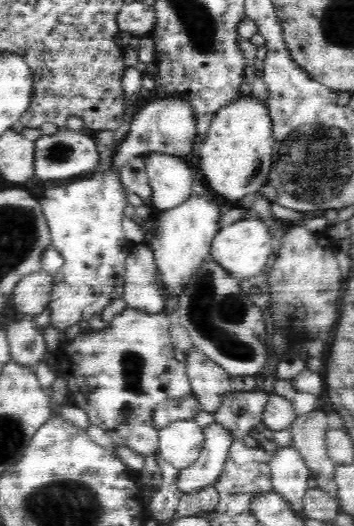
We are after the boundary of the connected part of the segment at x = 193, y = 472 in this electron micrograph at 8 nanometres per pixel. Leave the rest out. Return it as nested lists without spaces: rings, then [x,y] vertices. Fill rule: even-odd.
[[[214,421],[204,430],[205,441],[196,463],[180,470],[177,484],[183,493],[213,485],[222,475],[234,435]]]

